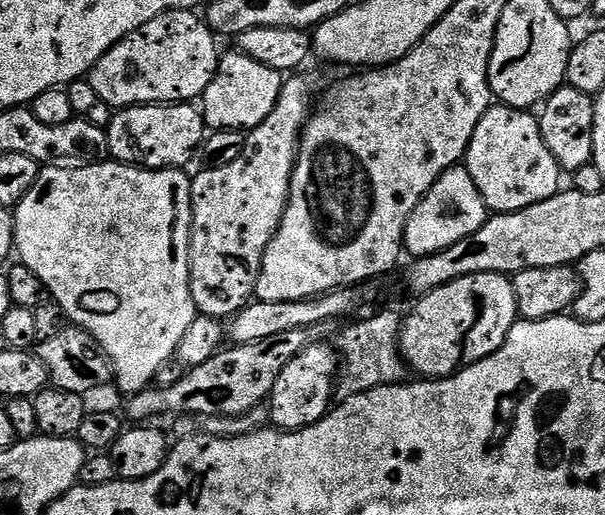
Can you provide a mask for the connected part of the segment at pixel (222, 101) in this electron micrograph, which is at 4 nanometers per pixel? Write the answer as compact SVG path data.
M240 51L220 54L217 70L211 83L203 94L203 116L210 130L239 129L248 131L259 127L271 111L275 111L275 103L279 103L279 95L283 84L282 74L271 67L263 67L263 63L255 63L251 55Z

